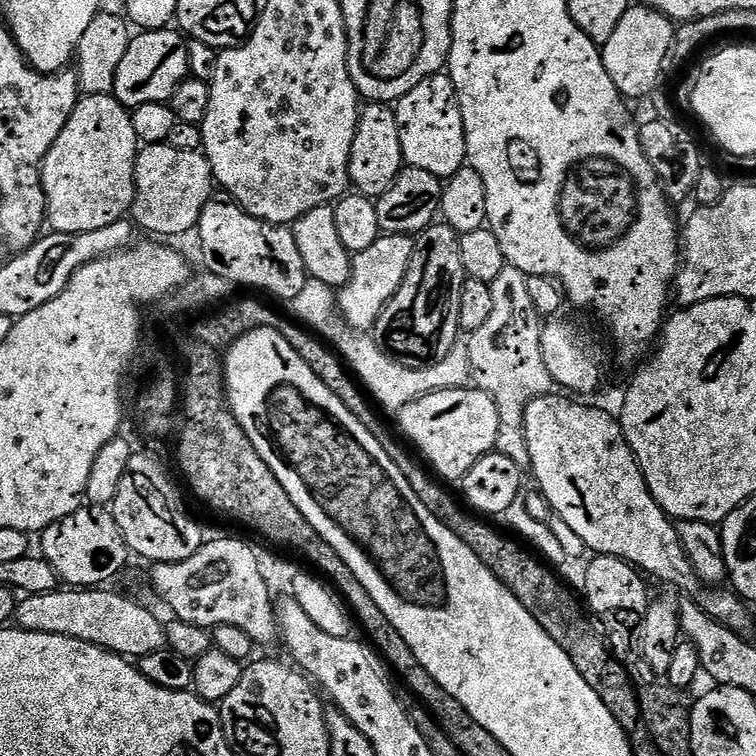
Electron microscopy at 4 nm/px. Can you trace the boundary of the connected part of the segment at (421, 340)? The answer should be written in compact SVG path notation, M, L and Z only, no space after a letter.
M429 224L415 237L415 242L406 278L402 278L402 286L398 286L394 298L390 298L390 302L382 310L374 329L374 339L380 345L380 349L390 358L411 368L438 363L442 358L446 358L446 354L450 354L452 347L458 343L458 337L461 335L458 306L466 279L460 253L460 233L455 232L449 224Z

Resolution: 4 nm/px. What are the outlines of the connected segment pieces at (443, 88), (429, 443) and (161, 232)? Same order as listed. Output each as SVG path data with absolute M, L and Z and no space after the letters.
M437 74L418 82L410 94L395 101L394 107L407 167L426 170L426 174L441 178L453 176L458 169L465 167L468 155L462 110L458 106L452 80L447 74Z
M475 386L454 390L443 388L426 394L406 405L398 414L398 420L413 446L432 463L431 471L444 482L463 481L474 462L495 449L500 425L498 406Z
M175 143L150 144L136 153L136 193L130 209L137 229L153 232L153 237L184 236L195 229L200 214L213 199L212 167L203 151L175 148Z

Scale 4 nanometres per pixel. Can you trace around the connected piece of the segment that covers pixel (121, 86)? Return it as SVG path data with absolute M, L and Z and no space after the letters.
M167 27L153 32L144 30L133 35L130 46L118 65L111 91L111 95L116 97L119 104L129 110L146 102L167 104L180 83L189 79L188 46L185 37L179 31L176 31L177 33L172 31L171 27Z

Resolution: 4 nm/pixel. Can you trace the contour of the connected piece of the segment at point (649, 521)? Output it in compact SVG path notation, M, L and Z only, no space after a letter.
M553 394L551 396L539 396L538 398L534 398L526 406L526 414L524 415L524 421L526 422L526 446L530 446L530 460L532 462L530 472L531 475L536 475L535 487L546 498L548 505L552 507L555 519L564 520L566 526L570 526L570 530L574 530L574 534L578 534L578 538L582 538L584 547L589 553L599 554L601 556L619 556L621 560L628 561L633 568L639 570L641 573L647 574L649 577L652 575L654 579L661 580L664 584L677 584L678 587L685 588L685 590L688 591L686 593L690 599L704 610L710 618L716 619L719 623L724 624L736 633L748 634L748 631L752 628L752 616L748 613L749 605L731 590L714 592L718 590L713 590L711 587L706 586L705 582L696 576L695 568L692 565L690 558L687 556L686 550L683 548L683 542L679 540L679 536L676 533L675 523L673 523L670 517L660 509L658 502L654 502L654 498L646 486L644 475L638 466L636 456L630 450L630 446L624 437L624 432L620 429L619 419L617 419L613 413L611 416L610 413L603 412L600 408L591 408L588 404L579 404L579 402L581 402L579 399L570 398L572 400L567 400L567 395L560 395L562 396Z

